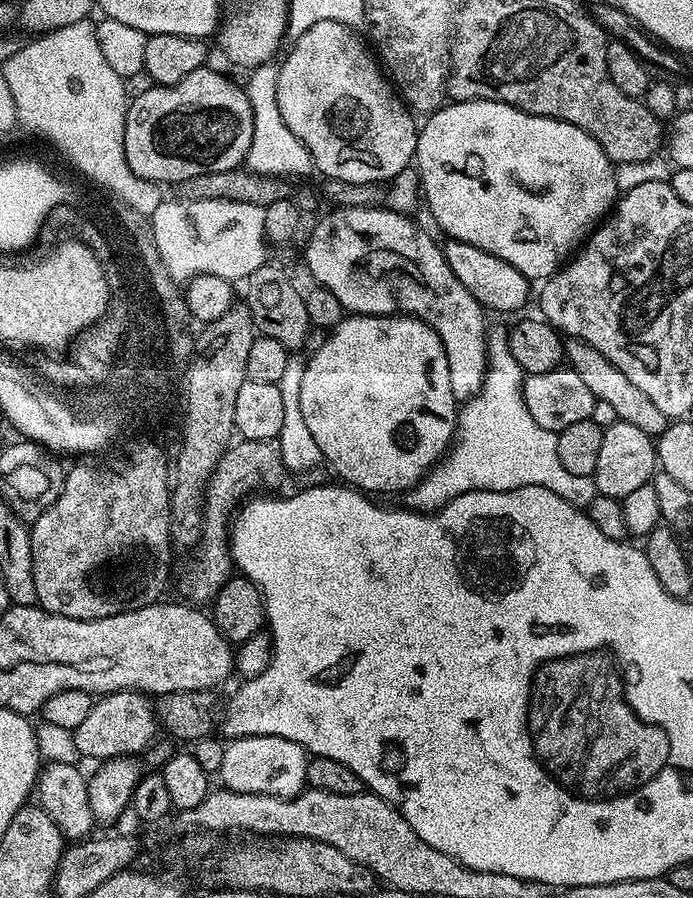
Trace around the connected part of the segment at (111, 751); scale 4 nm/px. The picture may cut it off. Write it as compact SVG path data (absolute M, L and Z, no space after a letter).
M109 692L93 703L90 714L72 729L74 746L81 757L89 756L97 762L116 757L135 757L135 752L144 752L152 744L158 730L157 709L143 692Z

